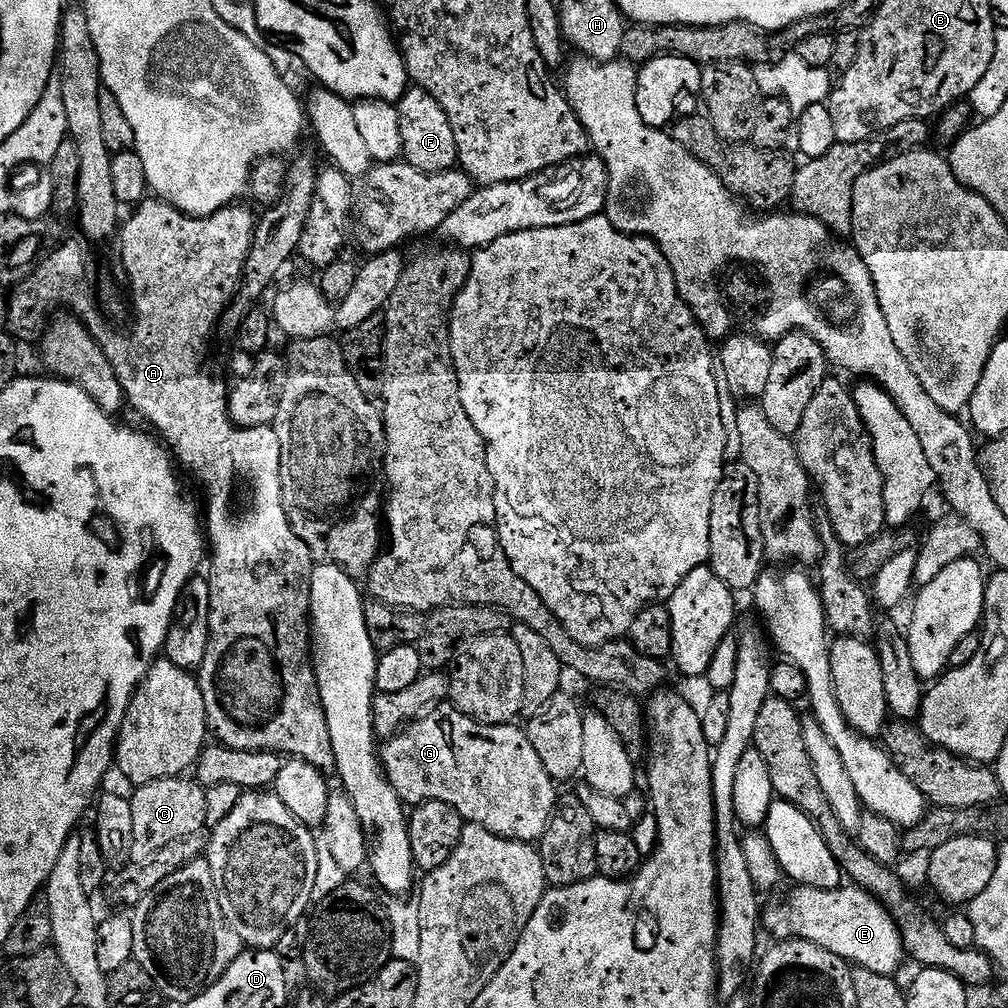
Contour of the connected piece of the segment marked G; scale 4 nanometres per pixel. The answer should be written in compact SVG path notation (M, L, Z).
M445 702L404 725L395 736L387 737L379 749L380 762L405 805L415 806L431 800L446 802L446 806L458 810L465 822L482 826L490 834L507 840L536 842L544 835L556 808L558 784L546 774L546 766L542 766L542 758L538 758L538 750L534 750L527 731L516 727L515 723L480 724Z

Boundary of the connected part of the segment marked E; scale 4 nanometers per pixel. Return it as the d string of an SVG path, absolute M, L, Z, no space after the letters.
M805 884L792 886L785 900L780 900L772 908L772 913L767 913L766 924L776 935L777 941L809 940L814 942L814 946L822 946L830 950L830 954L838 954L838 958L848 961L856 968L874 970L874 974L895 977L896 971L903 966L906 961L906 951L904 949L904 938L900 935L900 926L897 924L891 912L884 905L883 900L879 900L874 894L865 888L855 886L841 886L839 888L811 888Z

